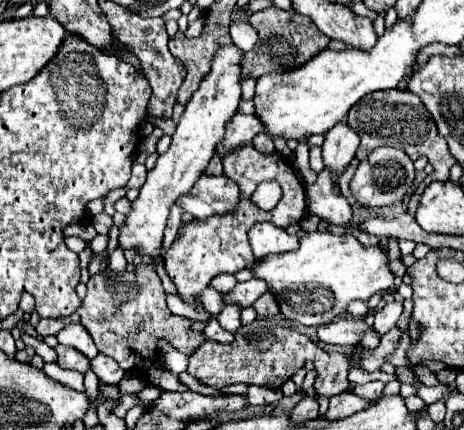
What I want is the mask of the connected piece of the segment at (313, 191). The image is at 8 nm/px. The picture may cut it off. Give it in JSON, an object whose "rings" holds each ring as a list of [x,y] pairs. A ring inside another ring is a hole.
{"rings":[[[324,170],[318,180],[306,188],[308,212],[332,224],[347,225],[352,220],[353,210],[346,198],[332,192],[332,186],[334,184],[330,182],[330,174]]]}

